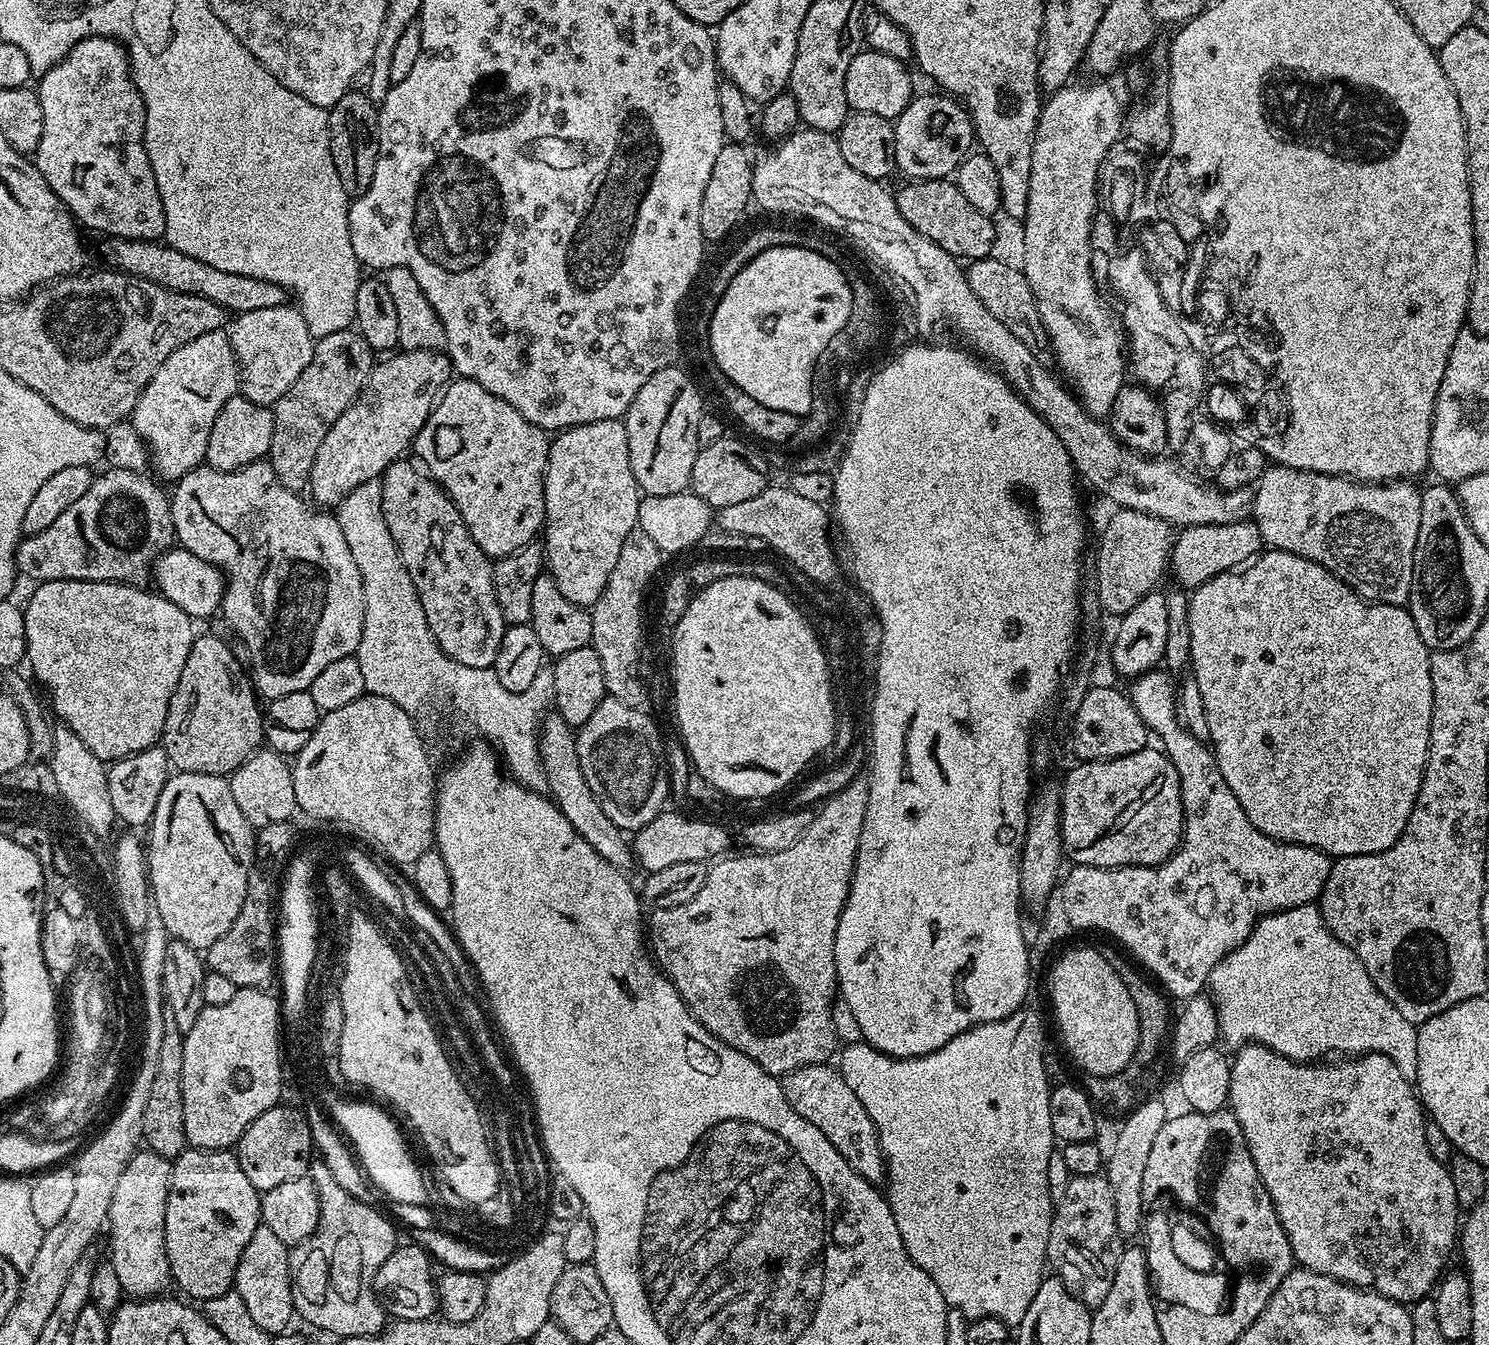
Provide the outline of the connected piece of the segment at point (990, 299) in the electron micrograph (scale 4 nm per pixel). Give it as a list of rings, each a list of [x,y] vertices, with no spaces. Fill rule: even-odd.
[[[989,258],[986,260],[973,260],[967,265],[966,275],[970,282],[970,290],[978,294],[978,302],[1014,334],[1014,338],[1026,342],[1037,353],[1044,354],[1049,351],[1048,335],[1040,321],[1038,306],[1034,302],[1034,294],[1030,290],[1030,282],[1026,282],[1023,271],[1004,260]]]

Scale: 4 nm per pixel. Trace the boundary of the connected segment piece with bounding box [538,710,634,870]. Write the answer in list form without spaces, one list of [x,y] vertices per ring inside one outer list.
[[[552,710],[540,721],[540,770],[543,783],[548,784],[547,795],[566,814],[566,822],[574,826],[594,850],[598,850],[600,857],[610,866],[621,870],[633,867],[634,853],[629,837],[625,829],[620,828],[610,817],[598,806],[598,798],[594,798],[594,790],[590,790],[586,778],[582,774],[582,762],[578,762],[578,746],[576,745],[576,732],[573,725],[568,724],[561,718],[559,712]]]

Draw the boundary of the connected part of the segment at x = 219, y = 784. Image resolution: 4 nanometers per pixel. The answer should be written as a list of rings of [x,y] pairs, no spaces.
[[[176,772],[169,775],[162,798],[158,798],[146,836],[148,882],[165,930],[173,940],[186,942],[197,950],[207,950],[222,938],[222,934],[226,934],[226,930],[230,930],[230,926],[234,926],[234,918],[238,918],[238,910],[242,910],[252,859],[256,856],[252,824],[242,818],[242,810],[238,810],[225,777]]]

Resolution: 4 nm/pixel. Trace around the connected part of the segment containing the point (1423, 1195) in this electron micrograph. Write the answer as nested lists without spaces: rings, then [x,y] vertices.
[[[1249,1042],[1231,1057],[1232,1069],[1227,1107],[1242,1126],[1242,1134],[1248,1143],[1250,1158],[1254,1158],[1254,1166],[1290,1238],[1293,1261],[1299,1267],[1309,1268],[1311,1272],[1326,1274],[1344,1284],[1366,1288],[1405,1306],[1411,1306],[1417,1300],[1425,1299],[1435,1289],[1440,1277],[1446,1271],[1444,1263],[1451,1258],[1452,1247],[1454,1249],[1457,1247],[1458,1225],[1462,1220],[1462,1209],[1454,1194],[1454,1182],[1450,1182],[1448,1165],[1438,1162],[1438,1158],[1434,1158],[1434,1154],[1430,1154],[1429,1148],[1426,1147],[1426,1130],[1424,1129],[1426,1113],[1413,1081],[1404,1077],[1402,1070],[1398,1070],[1398,1066],[1390,1062],[1390,1058],[1377,1052],[1366,1052],[1355,1058],[1337,1060],[1340,1060],[1337,1064],[1291,1060],[1270,1050],[1265,1044]]]

